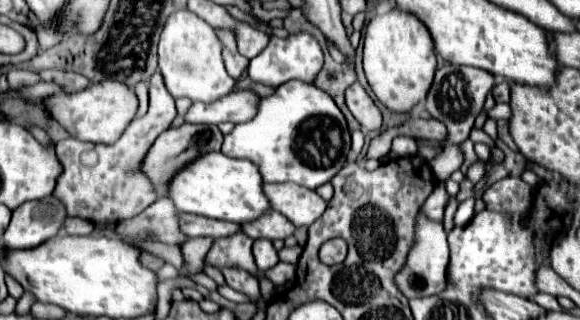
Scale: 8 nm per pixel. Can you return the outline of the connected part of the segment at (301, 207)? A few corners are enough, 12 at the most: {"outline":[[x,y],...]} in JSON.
{"outline":[[292,182],[262,184],[270,206],[294,226],[310,226],[326,202]]}

